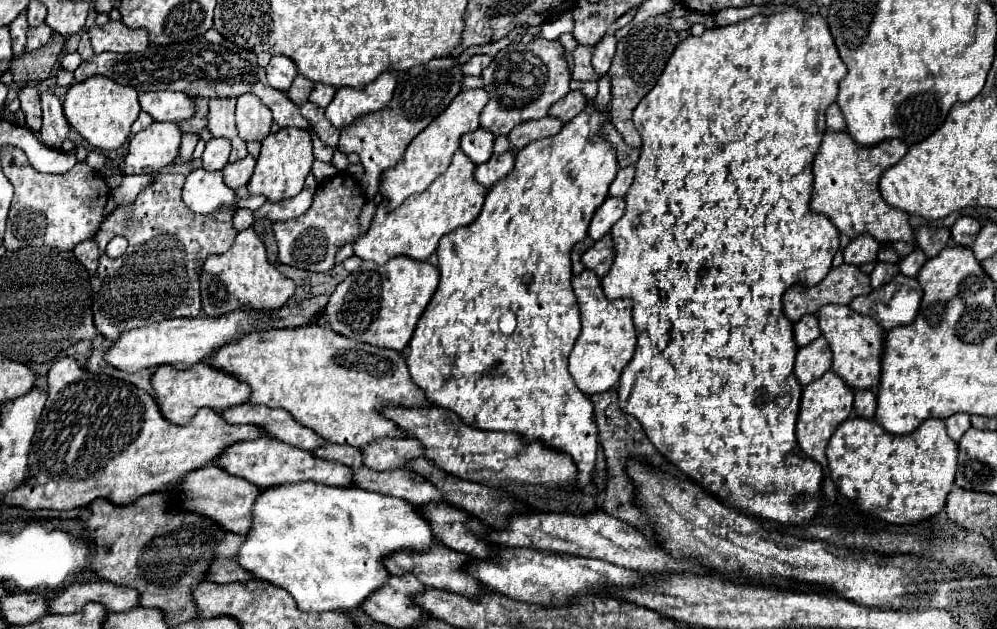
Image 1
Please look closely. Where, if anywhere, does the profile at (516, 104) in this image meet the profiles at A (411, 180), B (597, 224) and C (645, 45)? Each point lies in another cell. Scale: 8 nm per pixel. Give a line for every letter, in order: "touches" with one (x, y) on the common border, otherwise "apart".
A: touches (484, 106)
B: apart
C: apart

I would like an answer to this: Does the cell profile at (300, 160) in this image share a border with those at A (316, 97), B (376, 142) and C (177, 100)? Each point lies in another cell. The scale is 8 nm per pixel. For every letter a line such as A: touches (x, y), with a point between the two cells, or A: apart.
A: apart
B: apart
C: apart

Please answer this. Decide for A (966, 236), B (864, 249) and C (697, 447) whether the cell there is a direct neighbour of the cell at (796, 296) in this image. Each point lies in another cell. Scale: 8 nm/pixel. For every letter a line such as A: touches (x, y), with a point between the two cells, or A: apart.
A: apart
B: touches (851, 264)
C: touches (799, 285)

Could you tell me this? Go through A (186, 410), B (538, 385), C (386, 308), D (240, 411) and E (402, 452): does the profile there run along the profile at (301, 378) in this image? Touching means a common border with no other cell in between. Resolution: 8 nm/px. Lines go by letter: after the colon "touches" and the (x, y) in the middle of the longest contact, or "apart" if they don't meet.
A: touches (232, 377)
B: touches (413, 381)
C: touches (360, 341)
D: touches (291, 416)
E: touches (384, 437)

